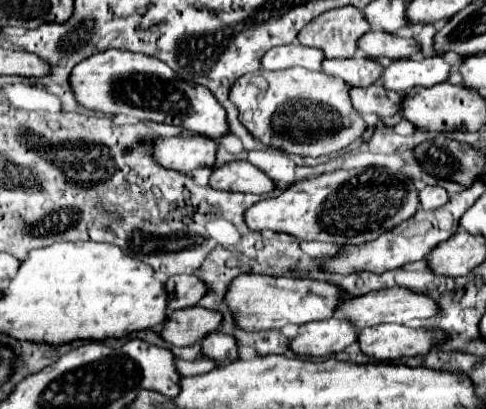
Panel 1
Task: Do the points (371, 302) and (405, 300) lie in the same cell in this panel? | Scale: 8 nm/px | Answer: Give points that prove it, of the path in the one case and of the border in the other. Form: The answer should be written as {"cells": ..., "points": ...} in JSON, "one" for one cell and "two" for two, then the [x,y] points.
{"cells":"one","points":[[402,297]]}

